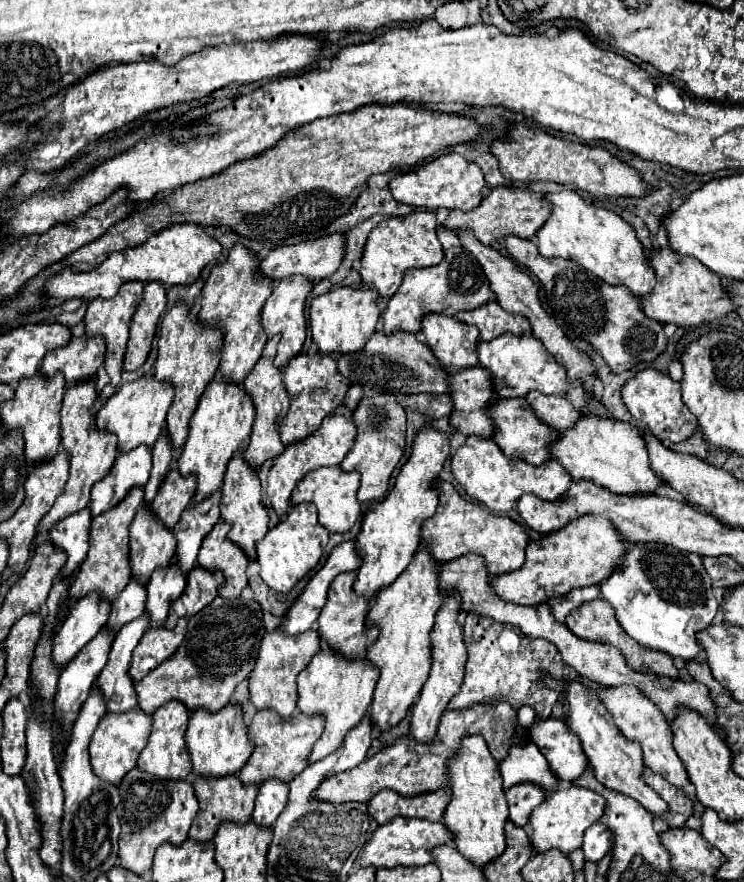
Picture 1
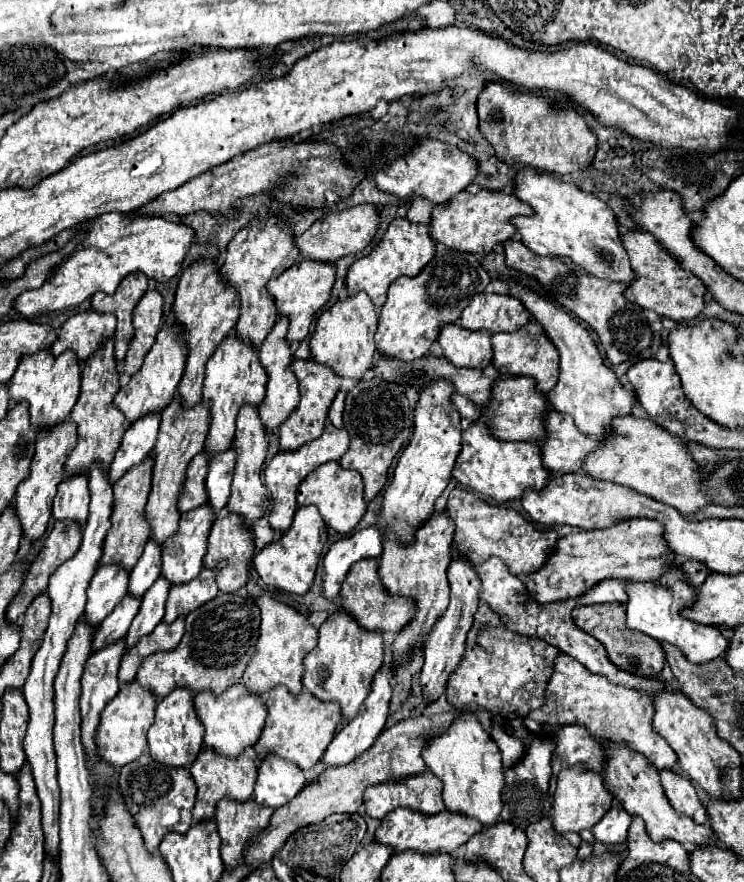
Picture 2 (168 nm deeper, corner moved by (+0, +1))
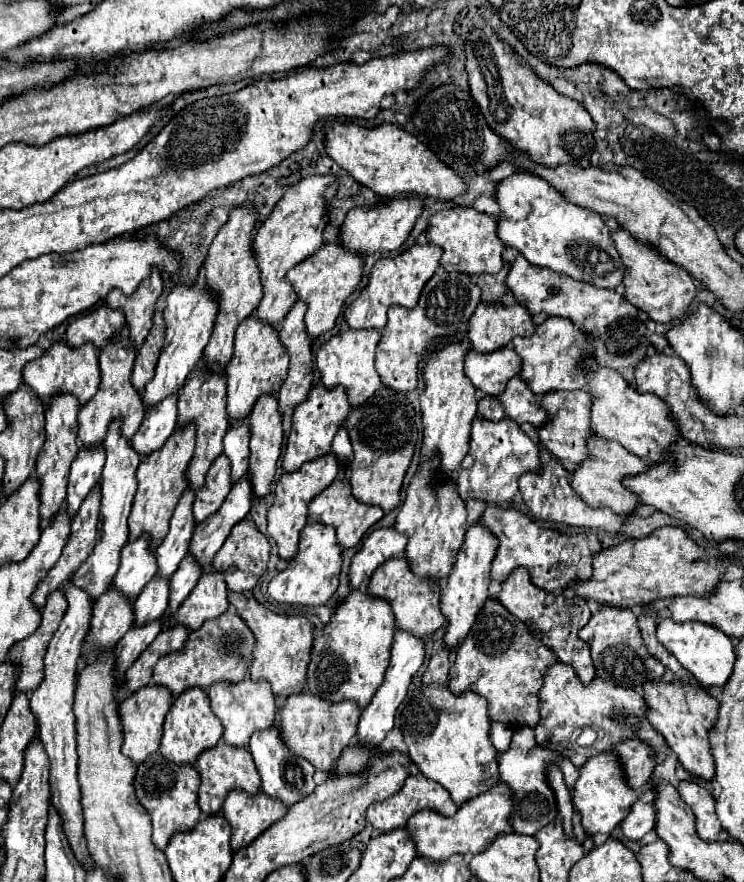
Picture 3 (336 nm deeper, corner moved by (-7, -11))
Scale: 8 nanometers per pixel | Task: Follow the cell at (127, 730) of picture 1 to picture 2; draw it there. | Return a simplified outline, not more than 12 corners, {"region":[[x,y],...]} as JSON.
{"region":[[121,684],[95,734],[99,758],[123,768],[147,750],[155,696]]}

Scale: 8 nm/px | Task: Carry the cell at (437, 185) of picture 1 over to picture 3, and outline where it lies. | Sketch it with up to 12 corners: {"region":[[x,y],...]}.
{"region":[[396,124],[324,126],[328,156],[386,198],[466,184]]}

